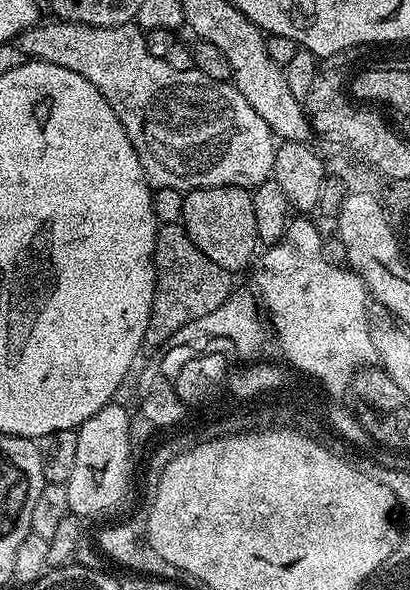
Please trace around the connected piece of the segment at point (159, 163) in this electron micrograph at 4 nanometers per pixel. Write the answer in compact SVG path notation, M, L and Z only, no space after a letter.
M55 20L51 24L36 22L17 37L24 57L43 60L53 66L65 66L73 74L81 74L113 106L125 134L137 150L137 158L147 176L147 183L155 188L176 188L188 193L193 188L237 186L253 190L259 184L272 179L274 154L277 145L271 127L245 102L235 85L225 80L205 78L195 67L189 70L173 70L169 62L149 54L145 46L145 32L138 24L122 24L112 28L94 28L88 24L71 24L68 20Z

